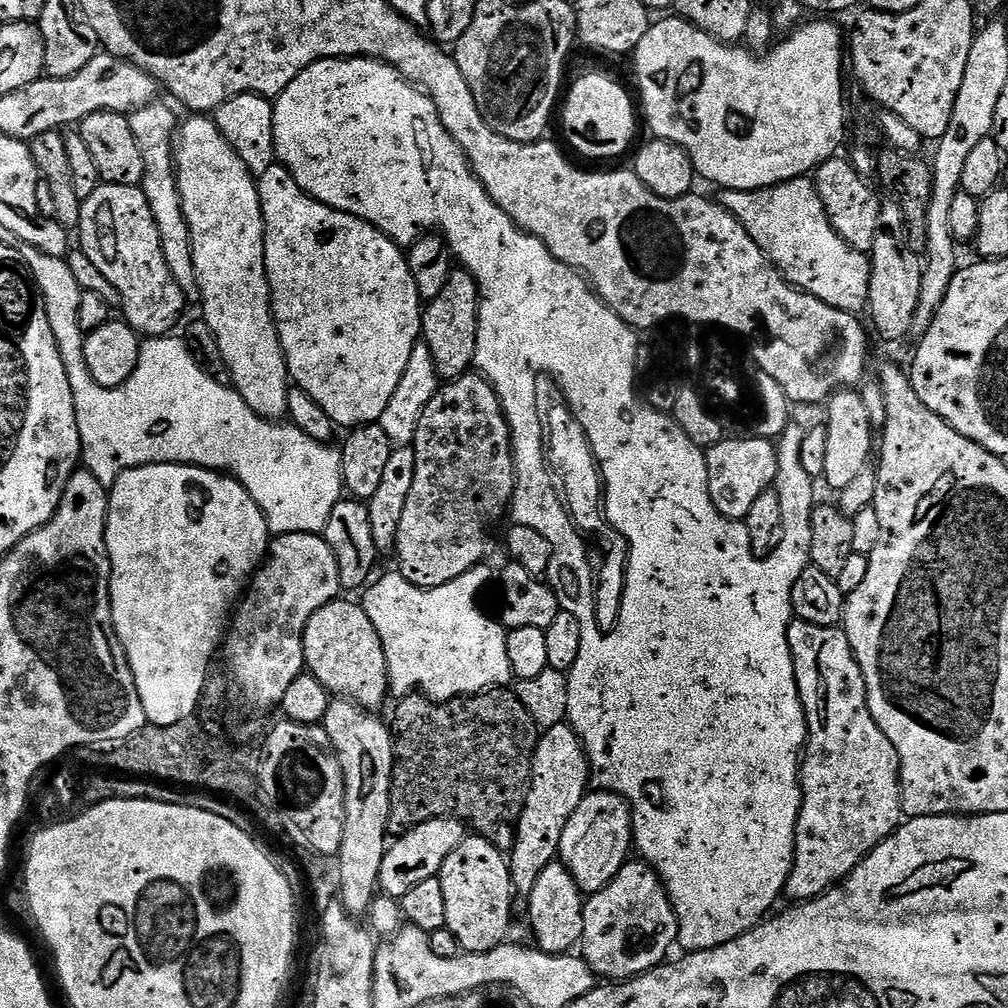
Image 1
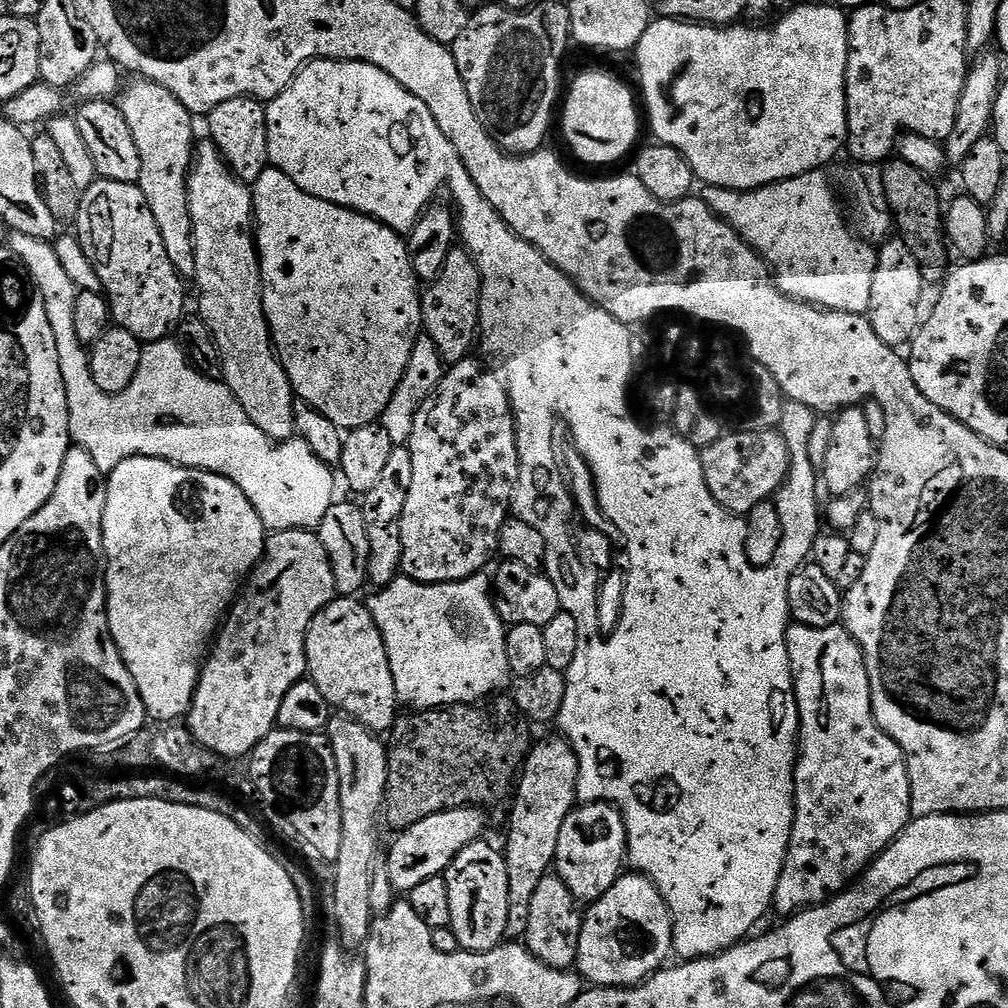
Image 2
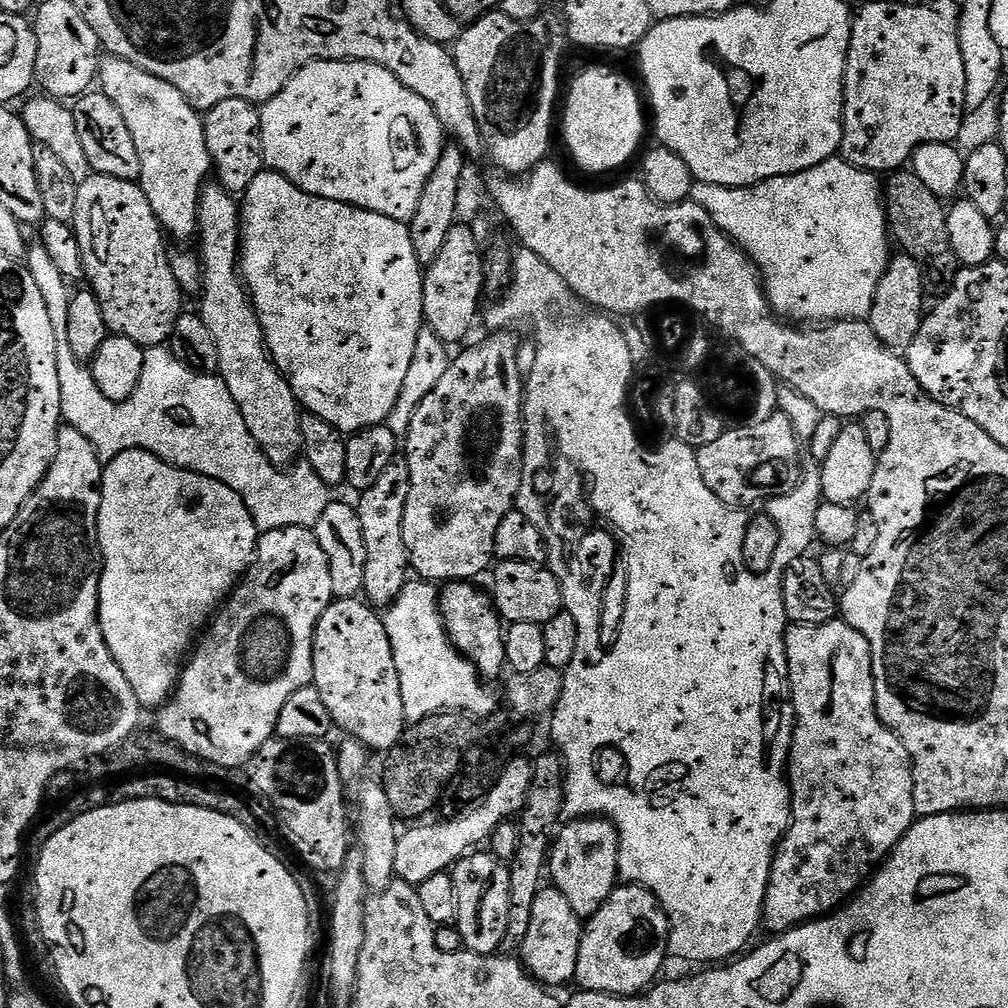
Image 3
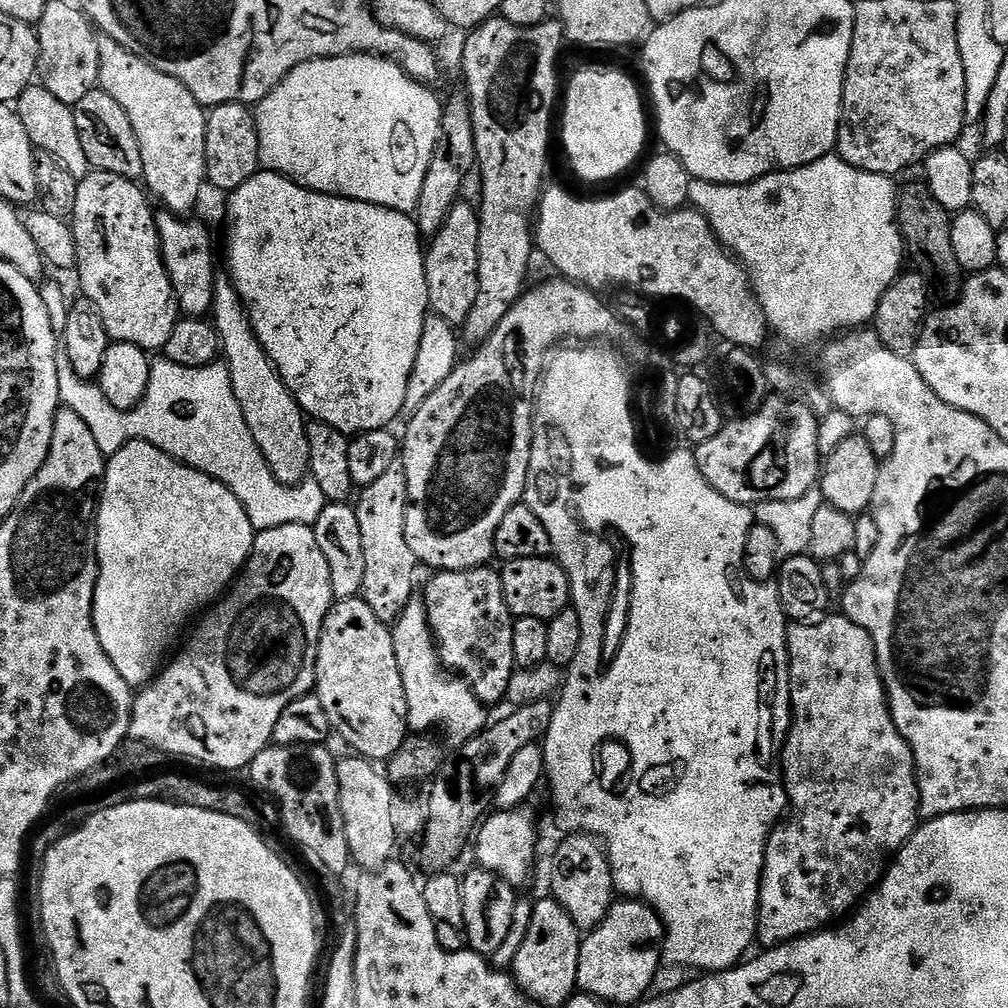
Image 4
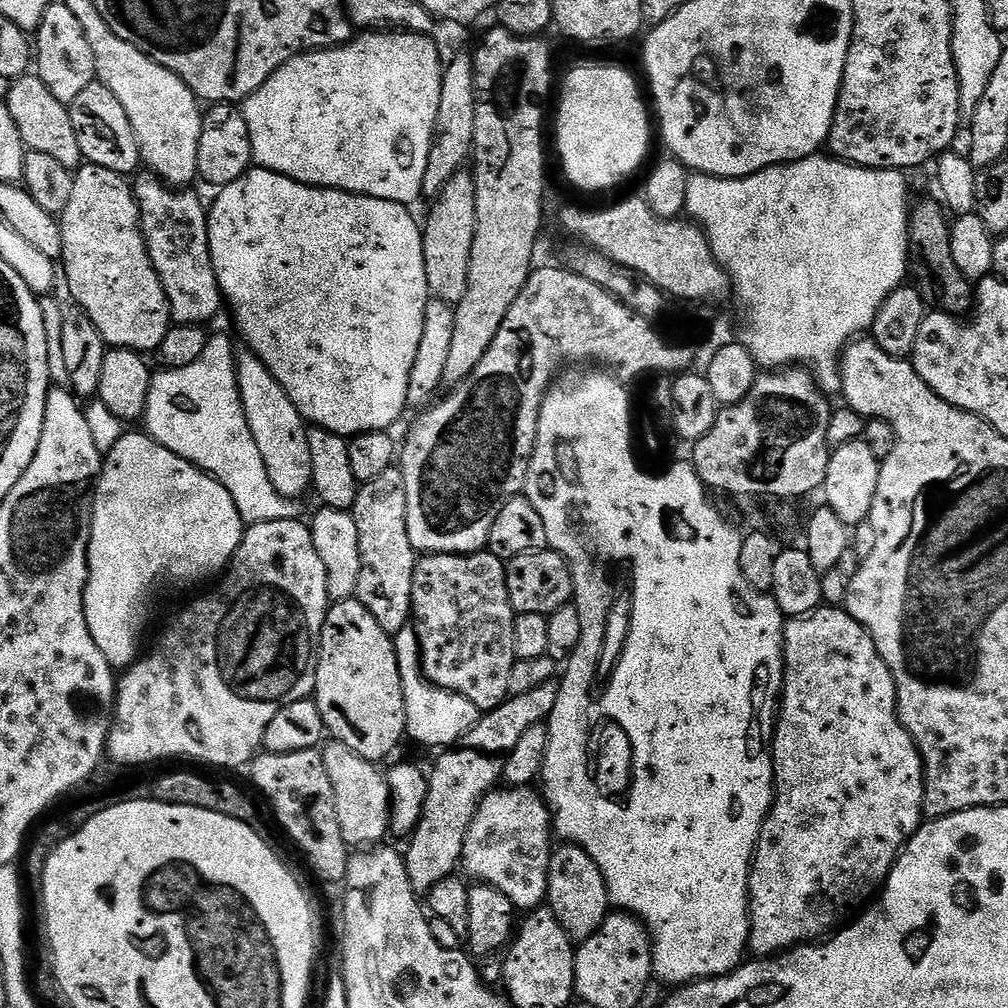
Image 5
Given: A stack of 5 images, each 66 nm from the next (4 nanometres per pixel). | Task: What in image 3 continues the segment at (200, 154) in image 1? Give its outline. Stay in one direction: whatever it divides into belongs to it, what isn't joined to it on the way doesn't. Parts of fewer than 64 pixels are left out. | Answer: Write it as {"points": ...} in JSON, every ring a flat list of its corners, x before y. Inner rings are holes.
{"points":[[216,182,209,183,203,189,200,198,199,240,198,255,204,269,204,279,202,291,198,296,200,299,198,311,200,317,206,322,210,334,214,334,214,342,218,346,218,362,220,363,218,375,230,390,230,394,246,422,246,430,250,430,254,442,263,450,266,458,270,458,270,462,277,466,291,465,301,455,304,447,300,429,302,409,296,403,296,396,292,392,292,387,288,385,287,378,280,373,271,354,268,353,268,344,264,340,260,319,240,271,240,204,233,193]]}

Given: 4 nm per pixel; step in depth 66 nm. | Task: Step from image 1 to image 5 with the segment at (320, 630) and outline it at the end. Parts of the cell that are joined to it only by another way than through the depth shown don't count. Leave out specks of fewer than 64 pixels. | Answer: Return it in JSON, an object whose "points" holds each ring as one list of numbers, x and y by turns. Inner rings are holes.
{"points":[[354,598,351,600,338,600,329,607,324,625,322,626,322,634,320,635,320,646,316,658,316,691,314,699,318,710,324,719,324,727,329,733,332,732,337,741,346,746,350,746,350,750,354,750,354,754,358,754,362,758,373,762,381,762,400,744,400,739,405,739,405,728,407,726,406,706,403,700,402,678,399,676,398,658,393,644,393,637,386,634,386,630,382,630,382,626,378,626,378,622,374,618,374,614,370,614,370,610,366,610,366,606,362,606,362,602,358,602]]}

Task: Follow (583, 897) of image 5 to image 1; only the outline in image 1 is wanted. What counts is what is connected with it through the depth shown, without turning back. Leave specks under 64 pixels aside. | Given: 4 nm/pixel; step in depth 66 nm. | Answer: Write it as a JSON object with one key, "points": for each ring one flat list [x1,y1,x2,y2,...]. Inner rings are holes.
{"points":[[589,791,578,802,578,810,570,814,566,830,562,830,559,863,570,870,581,892,591,894,602,890,629,863,628,851,633,851,632,807,617,792]]}

